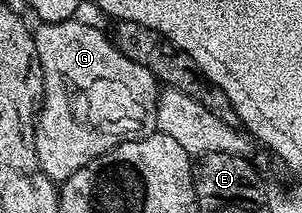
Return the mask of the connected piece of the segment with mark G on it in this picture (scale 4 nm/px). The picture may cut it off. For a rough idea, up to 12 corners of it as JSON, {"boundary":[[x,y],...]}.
{"boundary":[[44,22],[35,151],[56,184],[156,133],[161,86],[100,27]]}

